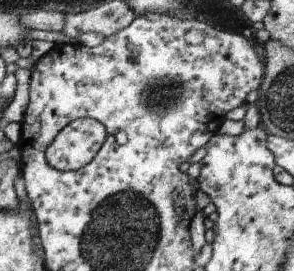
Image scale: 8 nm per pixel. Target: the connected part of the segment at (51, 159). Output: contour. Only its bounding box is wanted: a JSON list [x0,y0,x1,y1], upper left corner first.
[46,117,107,171]

